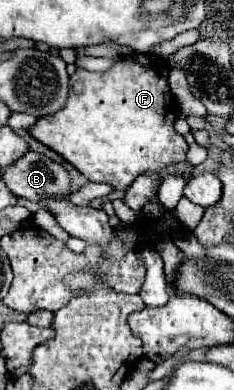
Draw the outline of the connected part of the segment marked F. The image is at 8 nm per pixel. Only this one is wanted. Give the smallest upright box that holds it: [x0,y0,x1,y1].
[29,54,189,190]

